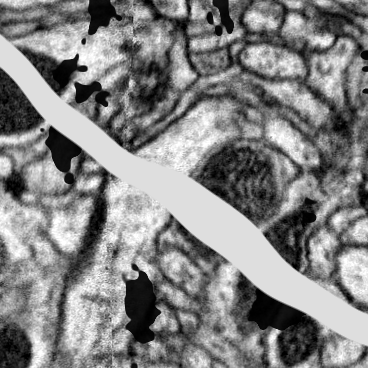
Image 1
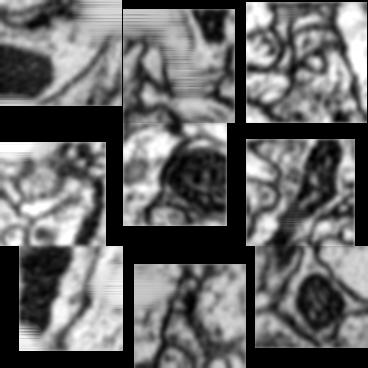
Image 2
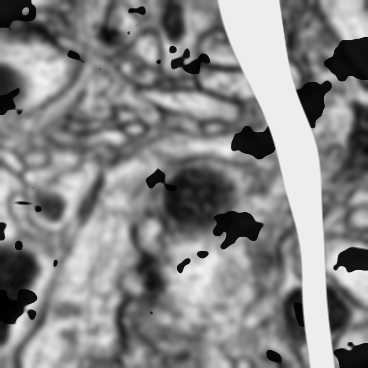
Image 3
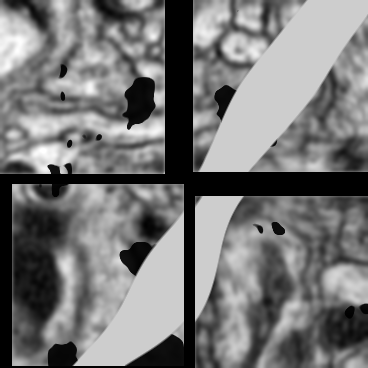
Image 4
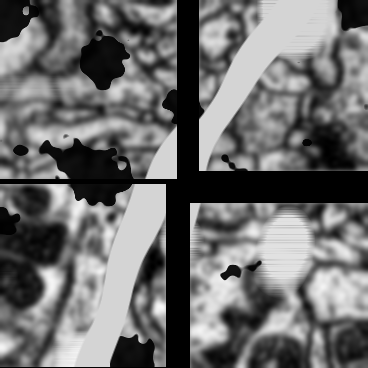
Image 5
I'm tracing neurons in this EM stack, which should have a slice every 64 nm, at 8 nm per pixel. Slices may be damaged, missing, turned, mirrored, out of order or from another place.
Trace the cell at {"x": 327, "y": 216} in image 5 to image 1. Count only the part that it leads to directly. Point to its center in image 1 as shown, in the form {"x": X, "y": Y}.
{"x": 323, "y": 247}

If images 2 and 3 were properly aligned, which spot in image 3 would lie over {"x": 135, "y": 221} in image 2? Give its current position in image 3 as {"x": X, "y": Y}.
{"x": 126, "y": 240}

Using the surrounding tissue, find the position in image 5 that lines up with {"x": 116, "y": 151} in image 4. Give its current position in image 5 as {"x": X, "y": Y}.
{"x": 141, "y": 155}

